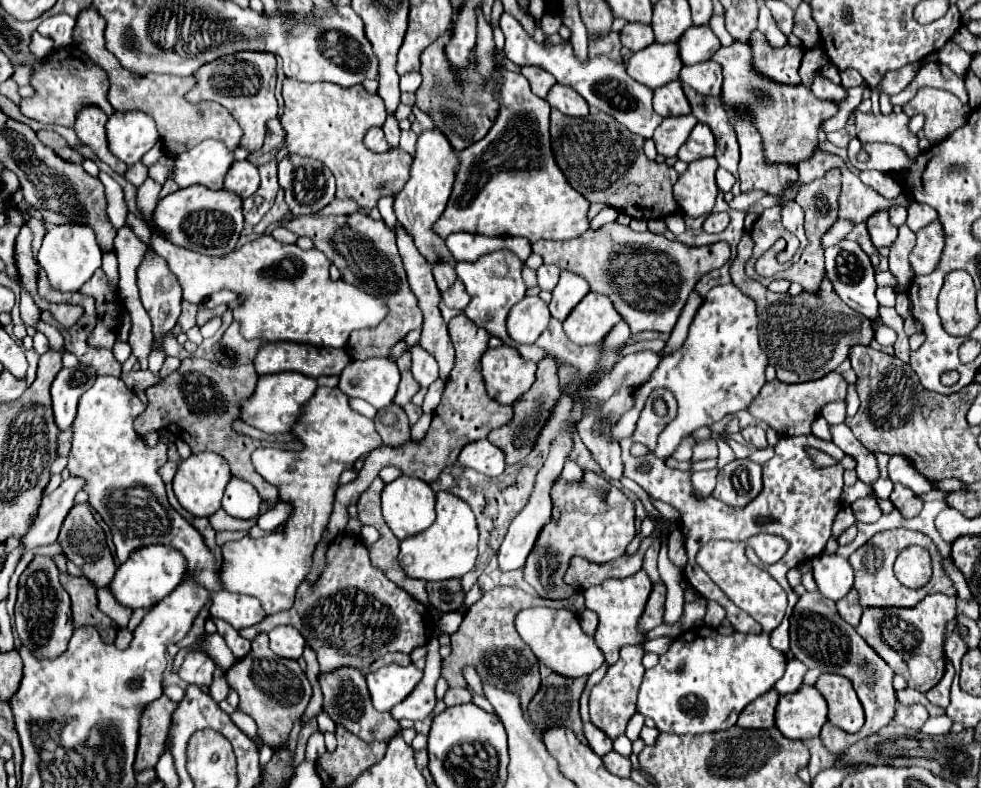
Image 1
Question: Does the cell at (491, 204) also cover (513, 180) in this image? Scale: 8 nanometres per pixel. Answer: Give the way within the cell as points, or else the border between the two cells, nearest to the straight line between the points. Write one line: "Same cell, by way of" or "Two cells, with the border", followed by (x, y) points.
Same cell, by way of (497, 189)

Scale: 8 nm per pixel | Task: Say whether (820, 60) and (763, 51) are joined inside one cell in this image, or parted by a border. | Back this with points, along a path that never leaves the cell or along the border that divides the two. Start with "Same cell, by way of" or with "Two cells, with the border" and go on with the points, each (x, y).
Two cells, with the border (801, 82), (799, 68), (805, 51)

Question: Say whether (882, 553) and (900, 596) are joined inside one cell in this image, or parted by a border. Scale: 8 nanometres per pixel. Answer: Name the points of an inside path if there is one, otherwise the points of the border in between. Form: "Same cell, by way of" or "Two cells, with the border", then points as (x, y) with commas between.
Same cell, by way of (888, 561), (892, 582)

